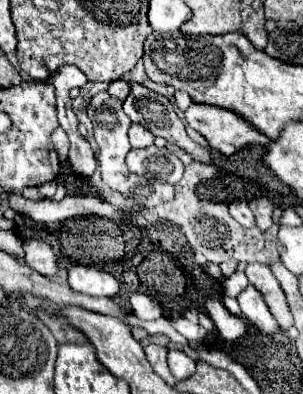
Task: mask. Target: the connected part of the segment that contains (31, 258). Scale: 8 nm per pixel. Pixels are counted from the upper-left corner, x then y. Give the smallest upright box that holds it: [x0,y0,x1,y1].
[22,240,56,276]

